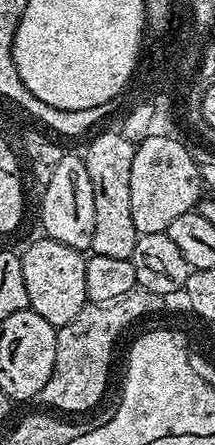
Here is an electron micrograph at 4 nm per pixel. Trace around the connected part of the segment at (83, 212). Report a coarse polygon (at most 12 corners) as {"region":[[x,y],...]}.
{"region":[[65,154],[43,185],[41,228],[84,253],[95,194],[80,155]]}

